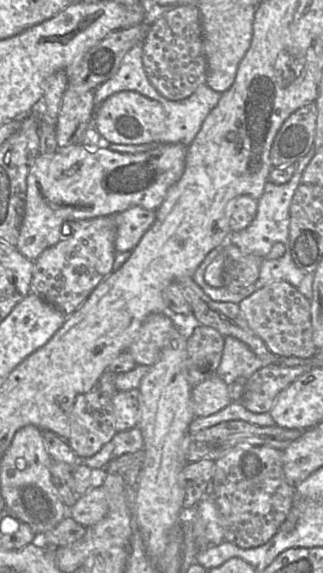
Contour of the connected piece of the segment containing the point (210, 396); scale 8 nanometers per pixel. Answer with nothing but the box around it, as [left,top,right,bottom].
[192,375,233,418]

